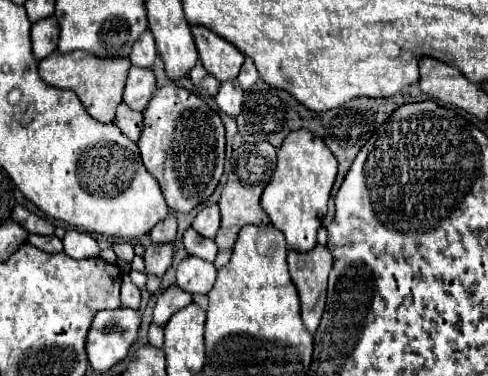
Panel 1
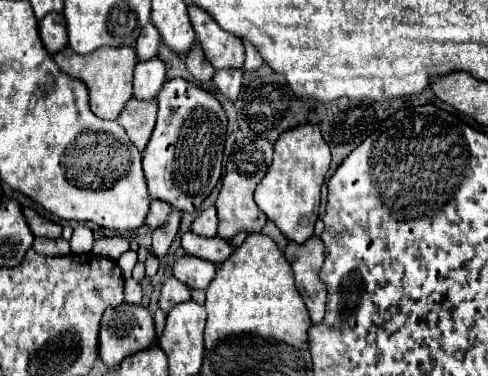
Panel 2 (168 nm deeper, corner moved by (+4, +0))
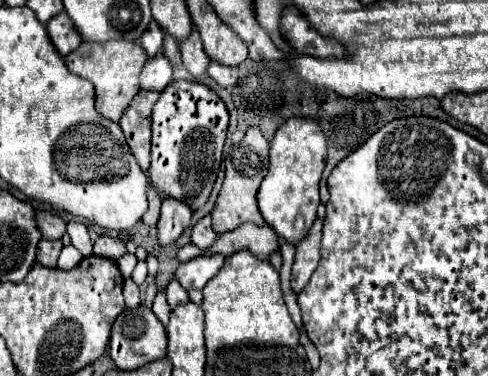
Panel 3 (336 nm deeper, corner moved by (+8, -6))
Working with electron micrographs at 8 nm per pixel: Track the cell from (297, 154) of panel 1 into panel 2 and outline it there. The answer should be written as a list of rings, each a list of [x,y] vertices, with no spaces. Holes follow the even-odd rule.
[[[312,123],[296,125],[284,131],[274,143],[274,159],[268,173],[258,183],[254,201],[270,221],[294,243],[304,243],[314,233],[314,221],[320,209],[320,187],[330,167],[330,149],[320,127]]]

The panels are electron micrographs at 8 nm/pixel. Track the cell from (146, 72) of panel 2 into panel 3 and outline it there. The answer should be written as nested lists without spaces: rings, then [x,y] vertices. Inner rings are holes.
[[[160,53],[146,61],[140,73],[140,89],[142,91],[162,91],[172,81],[172,67],[168,59]]]

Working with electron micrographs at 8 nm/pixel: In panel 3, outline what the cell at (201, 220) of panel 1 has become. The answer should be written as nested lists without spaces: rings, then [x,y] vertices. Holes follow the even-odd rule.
[[[204,215],[194,227],[192,227],[192,243],[200,249],[210,247],[214,241],[218,239],[218,235],[214,233],[212,225],[210,225],[210,215]]]

